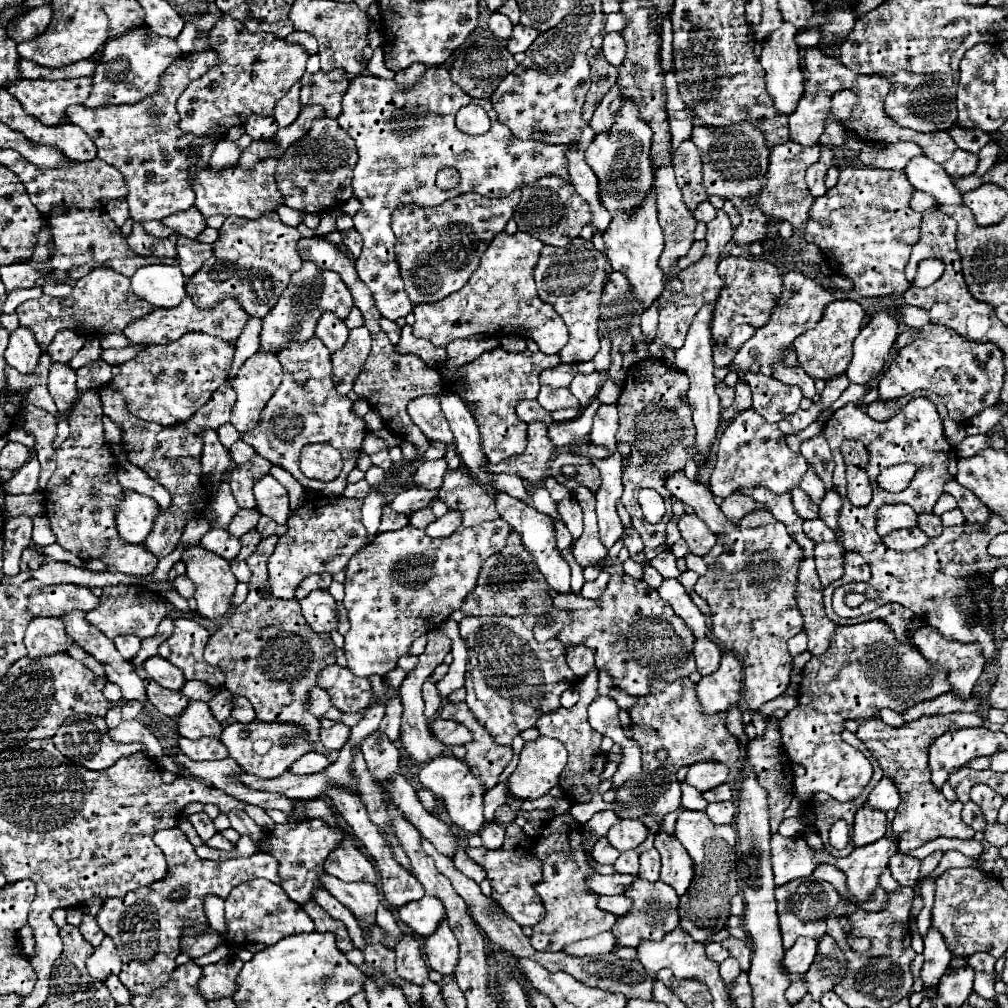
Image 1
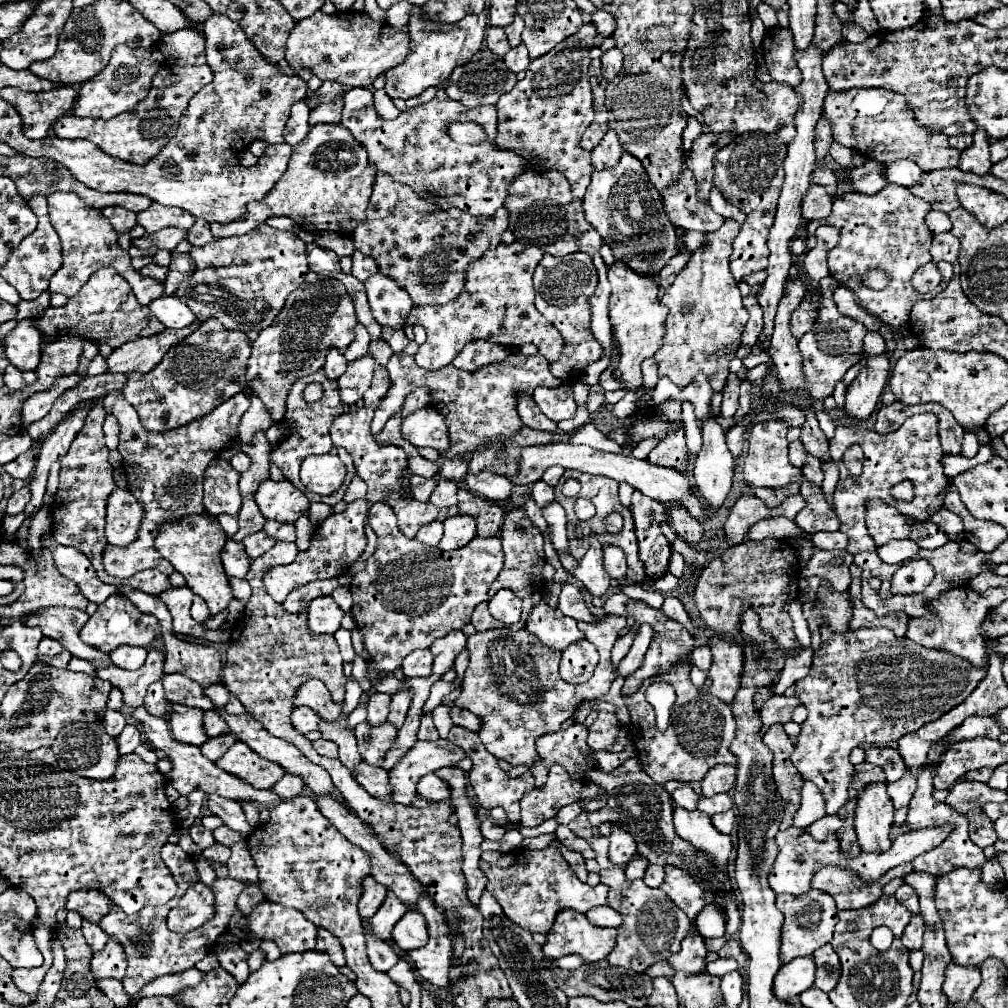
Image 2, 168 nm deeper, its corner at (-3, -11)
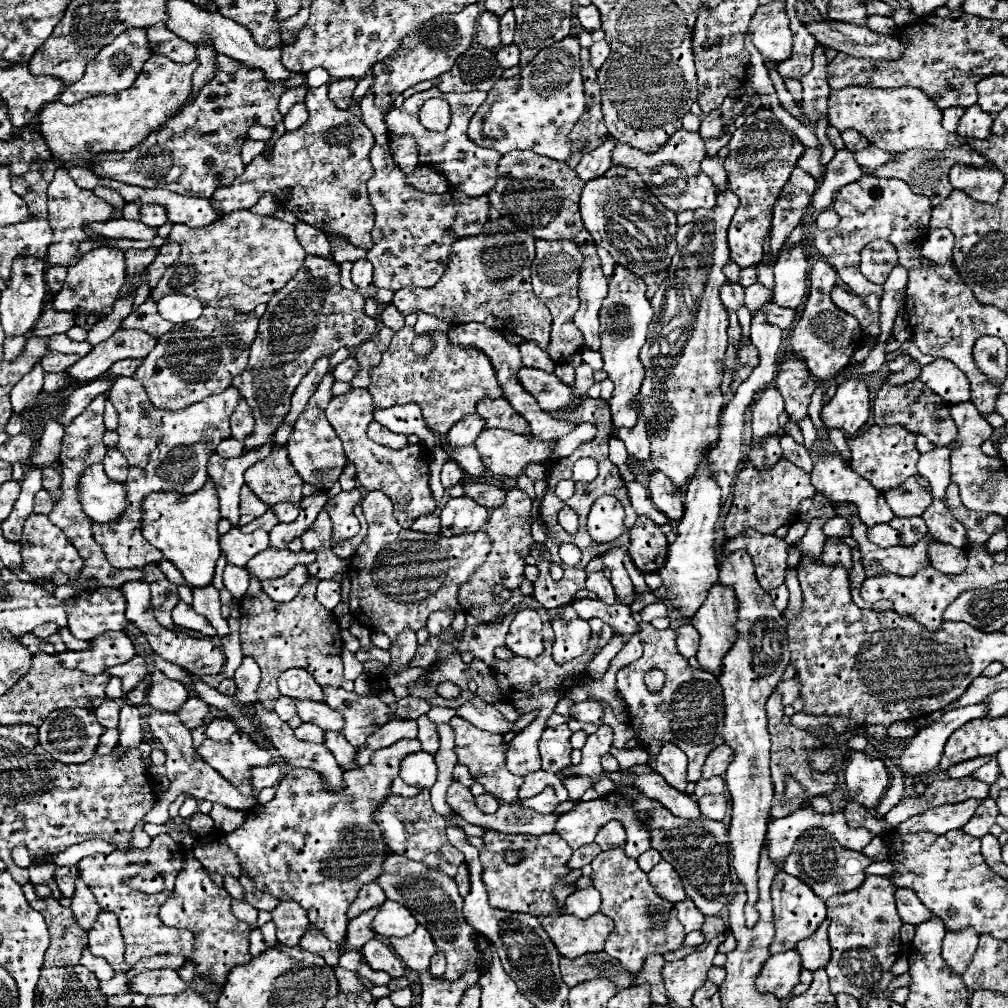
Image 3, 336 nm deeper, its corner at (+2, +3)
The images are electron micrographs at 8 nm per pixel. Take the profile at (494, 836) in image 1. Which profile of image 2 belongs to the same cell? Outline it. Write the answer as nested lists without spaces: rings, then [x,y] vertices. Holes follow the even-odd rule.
[[[485,819],[481,823],[481,833],[485,839],[491,839],[491,841],[499,841],[503,835],[505,835],[505,827],[501,827],[499,823],[495,823],[493,819]]]

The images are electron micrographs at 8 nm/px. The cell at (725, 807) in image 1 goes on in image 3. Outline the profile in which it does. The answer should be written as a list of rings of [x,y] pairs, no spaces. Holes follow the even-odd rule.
[[[708,795],[698,799],[700,811],[706,819],[714,819],[714,821],[722,821],[724,813],[726,813],[726,797],[724,795]]]

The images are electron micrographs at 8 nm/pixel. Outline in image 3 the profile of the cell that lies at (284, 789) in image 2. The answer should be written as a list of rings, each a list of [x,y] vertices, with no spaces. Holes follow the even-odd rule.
[[[268,765],[268,767],[260,767],[260,769],[254,769],[254,777],[252,777],[252,787],[256,791],[264,789],[264,787],[274,787],[278,781],[282,779],[282,773],[280,773],[280,765]]]

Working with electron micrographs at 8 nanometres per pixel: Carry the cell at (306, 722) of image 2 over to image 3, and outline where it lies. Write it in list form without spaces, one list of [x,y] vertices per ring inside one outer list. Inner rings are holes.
[[[278,697],[276,705],[274,705],[274,711],[280,715],[282,721],[290,721],[294,715],[296,715],[296,701],[292,697]]]

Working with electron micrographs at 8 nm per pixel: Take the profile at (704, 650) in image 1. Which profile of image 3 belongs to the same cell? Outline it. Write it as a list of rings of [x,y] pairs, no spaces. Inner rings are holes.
[[[682,625],[678,627],[678,651],[688,659],[692,655],[696,655],[698,645],[700,645],[700,635],[692,625]]]

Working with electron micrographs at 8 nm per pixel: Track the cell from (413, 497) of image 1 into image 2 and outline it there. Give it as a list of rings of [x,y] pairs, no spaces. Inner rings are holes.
[[[441,479],[429,501],[431,501],[433,505],[437,505],[437,507],[451,507],[451,505],[457,505],[457,491],[459,491],[459,487],[457,487],[455,481]]]

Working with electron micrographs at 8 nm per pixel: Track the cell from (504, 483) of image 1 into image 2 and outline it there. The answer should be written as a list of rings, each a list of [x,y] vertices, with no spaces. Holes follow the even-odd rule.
[[[481,471],[477,475],[467,475],[465,483],[471,493],[477,493],[489,501],[507,501],[511,491],[511,481],[503,475],[493,475],[491,471]]]

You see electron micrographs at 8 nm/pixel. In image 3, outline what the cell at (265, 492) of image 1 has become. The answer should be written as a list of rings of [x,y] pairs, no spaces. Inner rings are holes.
[[[272,449],[272,453],[254,463],[244,473],[246,485],[266,503],[300,503],[302,501],[302,477],[292,469],[288,453],[284,449]]]

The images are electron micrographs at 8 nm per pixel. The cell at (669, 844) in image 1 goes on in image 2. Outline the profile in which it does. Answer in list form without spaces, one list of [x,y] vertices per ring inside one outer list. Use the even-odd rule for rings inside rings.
[[[665,867],[665,879],[661,883],[661,889],[691,921],[705,907],[705,891],[701,891],[691,875],[677,867]]]

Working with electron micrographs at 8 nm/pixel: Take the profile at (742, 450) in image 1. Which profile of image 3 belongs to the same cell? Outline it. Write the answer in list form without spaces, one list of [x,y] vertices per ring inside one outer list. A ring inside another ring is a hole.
[[[768,385],[764,393],[754,401],[752,405],[752,443],[762,445],[766,437],[778,437],[778,415],[784,411],[784,399],[774,389],[774,385]]]

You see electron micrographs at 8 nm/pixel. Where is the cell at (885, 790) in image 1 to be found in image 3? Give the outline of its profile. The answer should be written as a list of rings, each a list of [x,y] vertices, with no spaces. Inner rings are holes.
[[[984,703],[948,711],[948,713],[944,713],[942,719],[920,729],[912,739],[908,739],[902,745],[900,767],[902,767],[904,775],[916,777],[920,773],[936,769],[948,737],[956,729],[960,729],[964,723],[978,719],[978,717],[984,717]]]

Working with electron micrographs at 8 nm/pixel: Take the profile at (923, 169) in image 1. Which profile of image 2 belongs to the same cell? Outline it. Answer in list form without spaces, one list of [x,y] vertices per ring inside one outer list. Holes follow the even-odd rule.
[[[899,159],[899,161],[885,165],[885,179],[889,179],[889,183],[901,185],[901,187],[915,185],[919,175],[921,175],[921,169],[917,167],[917,163],[909,161],[909,159]]]

